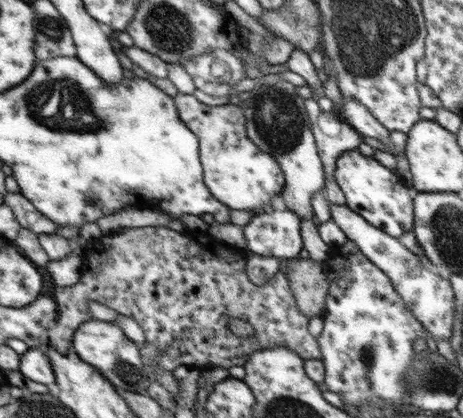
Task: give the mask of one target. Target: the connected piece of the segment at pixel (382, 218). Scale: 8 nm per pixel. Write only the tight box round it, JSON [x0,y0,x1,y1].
[335,148,413,238]

